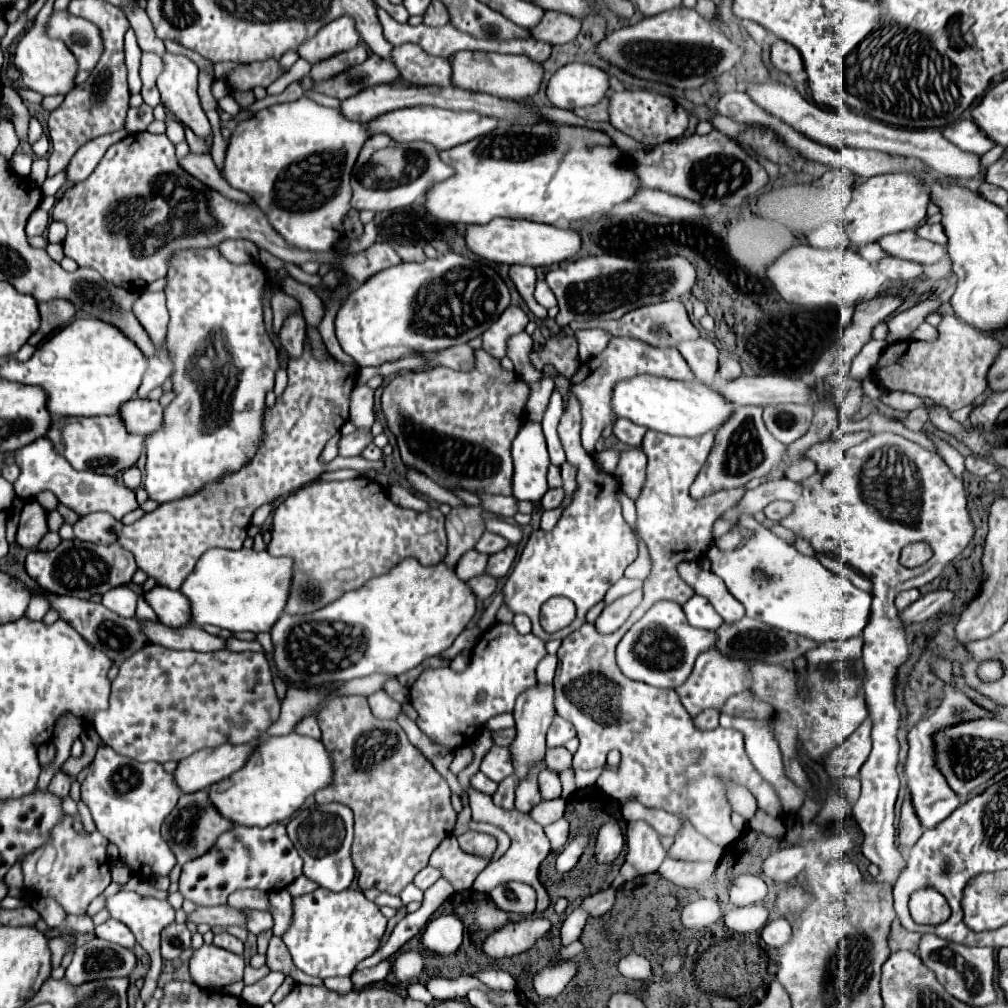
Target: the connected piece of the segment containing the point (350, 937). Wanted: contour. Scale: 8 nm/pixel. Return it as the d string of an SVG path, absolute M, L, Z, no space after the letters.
M320 887L314 893L294 899L294 921L282 941L300 971L320 979L336 975L348 977L360 961L378 949L386 921L380 907L368 901L360 891L346 889L334 893Z

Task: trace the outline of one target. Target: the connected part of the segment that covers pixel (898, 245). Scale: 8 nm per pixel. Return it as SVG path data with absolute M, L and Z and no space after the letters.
M900 231L892 235L884 235L878 239L880 247L898 259L908 259L920 265L938 263L944 257L944 247L938 243L930 243L922 237L918 237L914 231Z

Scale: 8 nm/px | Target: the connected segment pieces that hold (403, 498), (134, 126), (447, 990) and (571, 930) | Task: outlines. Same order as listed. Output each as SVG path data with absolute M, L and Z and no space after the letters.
M398 485L388 489L388 497L390 497L396 505L400 505L400 507L408 507L408 509L414 509L414 511L426 511L426 509L430 509L430 505L428 505L422 497L414 495L410 489L402 489L402 487L398 487Z
M142 103L140 107L130 107L124 129L128 133L140 133L140 131L146 131L150 123L152 123L152 107Z
M462 975L458 979L442 979L442 977L434 977L428 981L428 991L434 995L434 999L438 1001L448 1001L448 999L464 999L468 995L470 989L480 989L484 993L490 993L492 989L488 985L484 985L480 979L476 979L474 975Z
M582 909L572 911L572 913L566 917L566 921L562 923L560 943L562 943L562 945L570 945L572 941L576 941L576 939L580 937L584 925L586 925L586 919L588 919L588 915L586 915Z

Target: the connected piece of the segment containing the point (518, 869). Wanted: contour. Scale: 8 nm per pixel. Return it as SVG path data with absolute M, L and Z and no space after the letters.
M470 791L470 807L472 807L472 819L474 819L474 821L490 823L490 825L496 825L496 827L504 829L504 831L508 833L510 841L512 841L508 853L506 853L502 859L490 863L490 865L476 877L474 889L488 893L488 891L492 891L496 885L500 885L500 883L508 883L508 881L528 883L528 885L532 885L532 887L536 889L536 893L538 893L538 907L536 907L536 911L538 911L538 913L546 911L546 909L550 907L550 897L548 897L548 893L546 893L546 889L542 887L542 883L540 883L539 879L540 864L548 857L548 853L550 853L550 841L548 841L544 829L542 829L536 821L532 821L532 817L530 817L528 813L520 813L518 809L502 809L502 807L498 807L498 805L492 803L492 797L482 795L482 793Z

